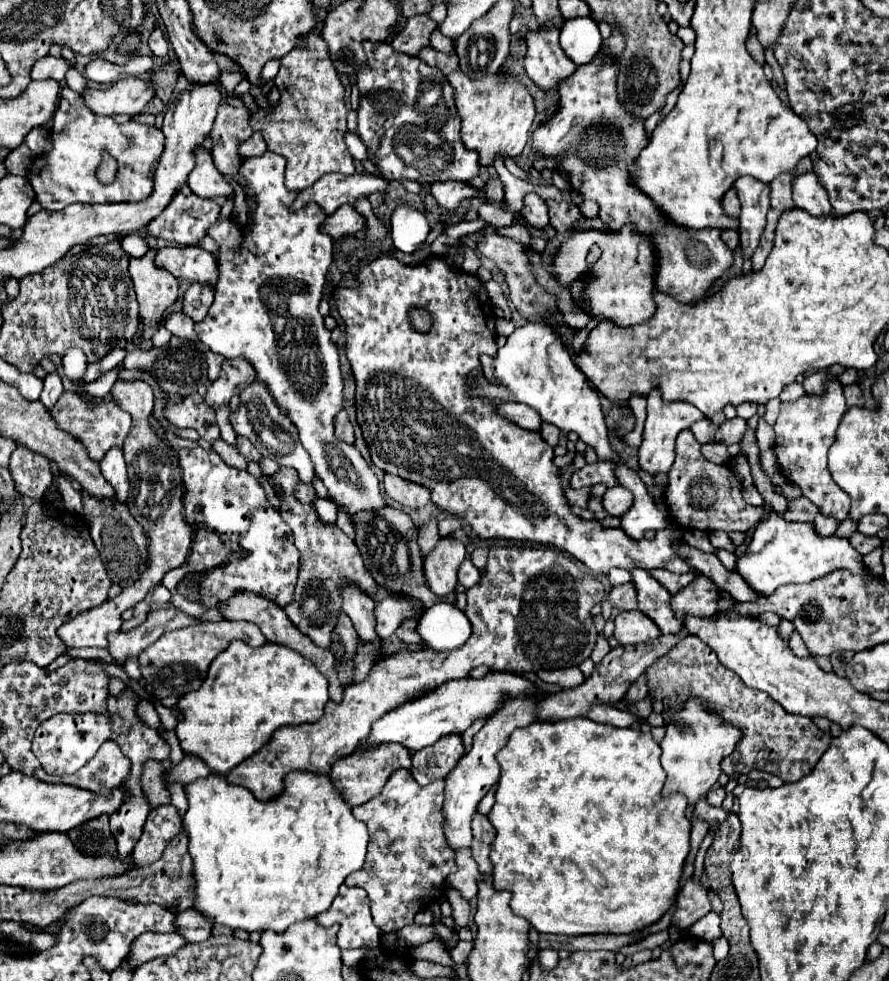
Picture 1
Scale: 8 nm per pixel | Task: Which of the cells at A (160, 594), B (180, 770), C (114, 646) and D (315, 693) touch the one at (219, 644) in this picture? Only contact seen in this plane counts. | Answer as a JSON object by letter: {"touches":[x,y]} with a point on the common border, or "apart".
{"A":"apart","B":"apart","C":{"touches":[177,629]},"D":{"touches":[216,657]}}

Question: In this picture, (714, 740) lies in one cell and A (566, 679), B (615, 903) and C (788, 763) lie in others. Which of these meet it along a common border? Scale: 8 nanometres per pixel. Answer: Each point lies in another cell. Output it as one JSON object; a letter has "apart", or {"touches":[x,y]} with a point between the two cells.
{"A":"apart","B":{"touches":[665,779]},"C":{"touches":[723,720]}}

